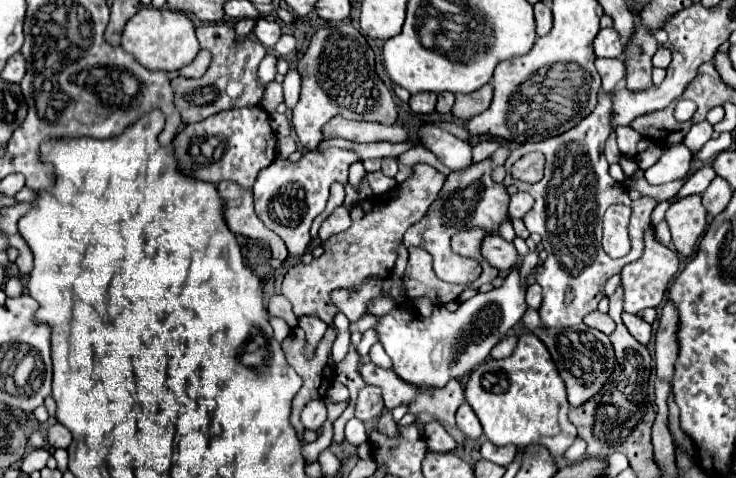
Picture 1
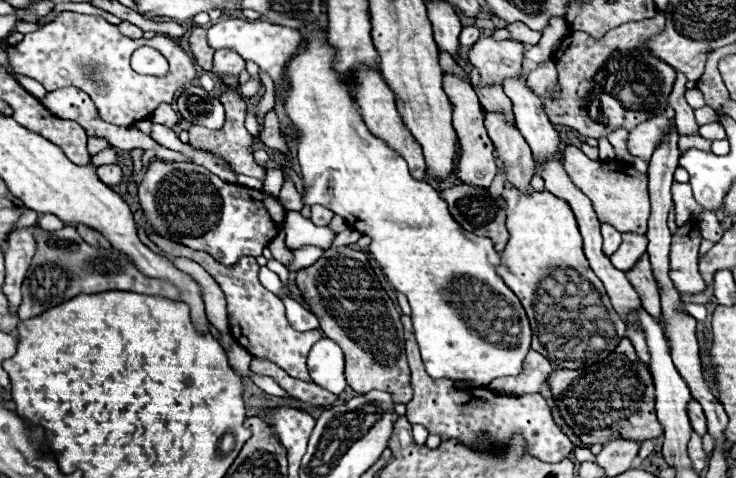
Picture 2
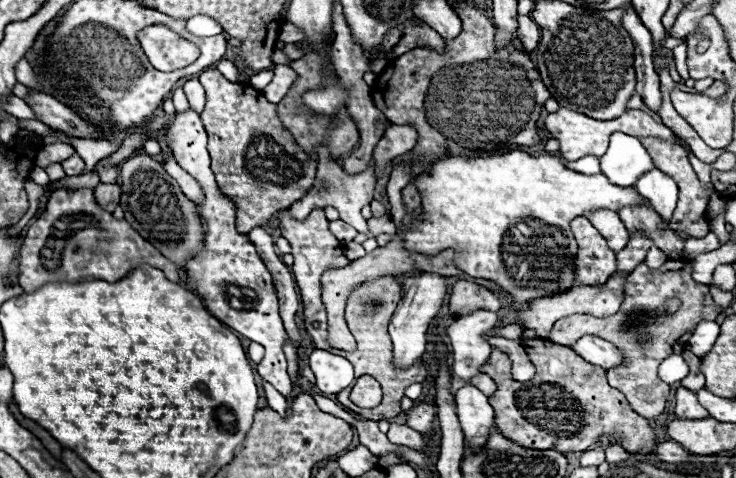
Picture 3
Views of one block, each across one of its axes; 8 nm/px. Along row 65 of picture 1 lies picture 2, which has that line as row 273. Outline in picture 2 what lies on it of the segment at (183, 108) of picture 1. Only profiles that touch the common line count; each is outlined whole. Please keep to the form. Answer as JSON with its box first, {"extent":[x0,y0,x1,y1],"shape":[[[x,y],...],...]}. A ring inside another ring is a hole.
{"extent":[146,226,322,380],"shape":[[[146,226],[148,238],[164,252],[172,254],[172,256],[182,256],[182,258],[190,258],[194,262],[198,262],[202,268],[206,268],[214,280],[220,284],[220,288],[224,290],[224,296],[228,300],[228,320],[230,320],[230,332],[234,336],[234,340],[246,348],[254,358],[264,358],[268,362],[274,362],[278,368],[286,370],[290,376],[298,378],[298,380],[310,380],[310,372],[306,368],[306,356],[312,348],[312,344],[316,344],[322,338],[320,330],[310,330],[310,332],[296,332],[288,320],[286,320],[286,312],[284,312],[284,304],[278,296],[274,296],[270,290],[266,290],[260,280],[258,280],[258,262],[252,256],[244,256],[242,260],[238,260],[234,266],[222,266],[218,260],[214,260],[210,254],[206,252],[198,252],[198,250],[190,250],[182,244],[164,240],[162,236],[154,234],[154,230],[150,226]]]}

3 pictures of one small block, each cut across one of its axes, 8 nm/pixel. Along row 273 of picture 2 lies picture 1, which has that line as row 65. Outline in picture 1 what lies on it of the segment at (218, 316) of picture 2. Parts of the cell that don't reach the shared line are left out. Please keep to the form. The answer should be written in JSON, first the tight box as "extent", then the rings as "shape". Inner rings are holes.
{"extent":[178,50,210,78],"shape":[[[200,50],[198,56],[196,56],[190,64],[186,64],[186,66],[182,66],[182,68],[178,70],[178,74],[180,74],[180,76],[198,78],[198,76],[202,76],[202,74],[206,72],[208,64],[210,64],[210,52],[208,52],[208,50]]]}

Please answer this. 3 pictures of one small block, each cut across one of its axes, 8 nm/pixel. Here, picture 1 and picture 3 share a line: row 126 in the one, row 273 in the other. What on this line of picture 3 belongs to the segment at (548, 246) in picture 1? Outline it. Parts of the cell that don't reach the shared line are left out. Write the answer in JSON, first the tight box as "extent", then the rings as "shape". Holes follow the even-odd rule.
{"extent":[570,216,616,286],"shape":[[[582,216],[570,222],[572,234],[578,242],[574,256],[574,284],[576,286],[600,286],[616,272],[616,256],[608,248],[598,230]]]}

